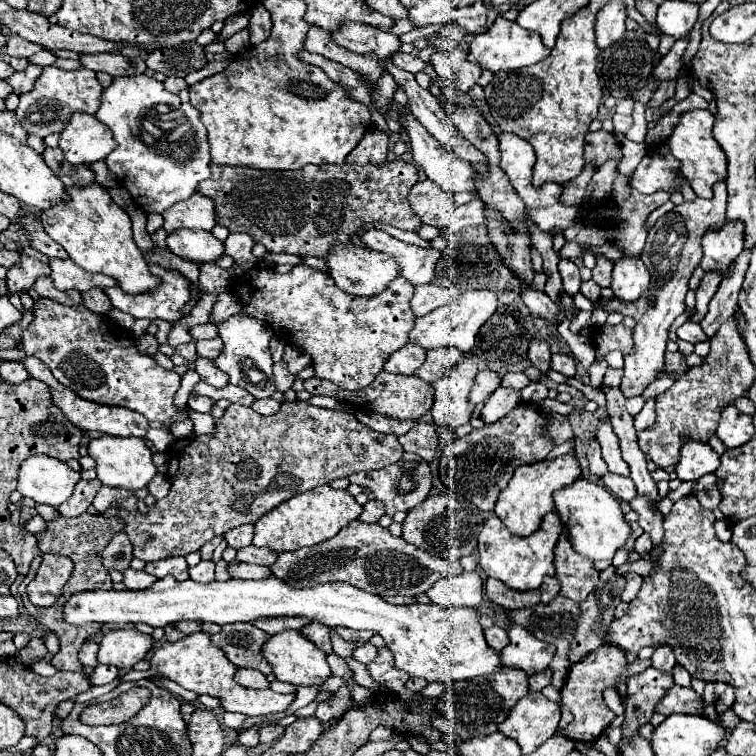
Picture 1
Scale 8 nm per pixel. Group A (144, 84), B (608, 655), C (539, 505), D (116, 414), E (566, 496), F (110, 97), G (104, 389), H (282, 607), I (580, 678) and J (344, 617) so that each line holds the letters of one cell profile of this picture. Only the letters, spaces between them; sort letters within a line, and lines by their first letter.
A F
B I
C
D
E
G
H J

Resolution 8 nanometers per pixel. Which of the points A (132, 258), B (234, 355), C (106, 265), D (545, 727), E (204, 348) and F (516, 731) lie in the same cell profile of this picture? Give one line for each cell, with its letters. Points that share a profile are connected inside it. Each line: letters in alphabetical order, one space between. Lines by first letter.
A C
B
D F
E

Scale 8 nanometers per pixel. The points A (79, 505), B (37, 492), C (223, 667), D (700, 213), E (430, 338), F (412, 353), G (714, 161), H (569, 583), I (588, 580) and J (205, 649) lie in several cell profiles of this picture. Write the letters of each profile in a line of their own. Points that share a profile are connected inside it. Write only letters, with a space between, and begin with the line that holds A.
A
B
C J
D
E
F
G
H I

